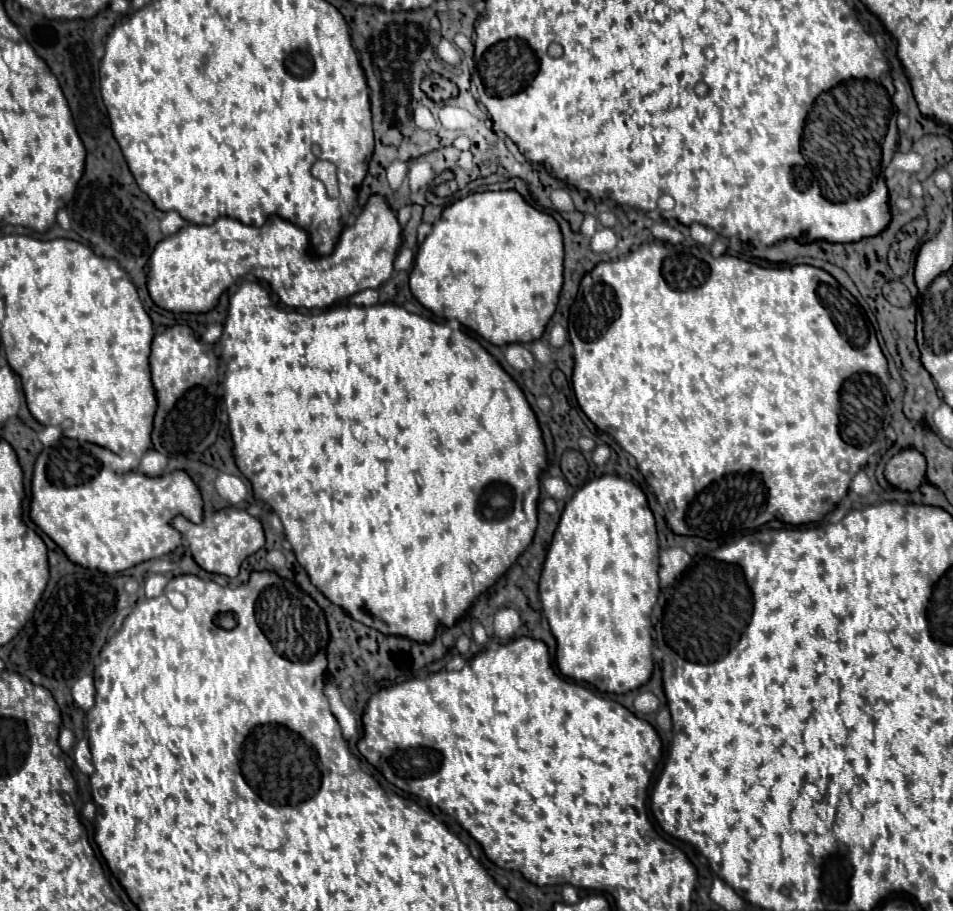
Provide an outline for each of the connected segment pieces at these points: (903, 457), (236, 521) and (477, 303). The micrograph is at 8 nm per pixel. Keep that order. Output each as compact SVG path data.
M906 448L886 462L886 480L900 490L916 490L926 476L926 460L914 450Z
M234 506L218 510L212 518L214 518L214 522L204 520L202 524L194 524L194 522L186 520L184 516L176 516L172 526L176 530L180 530L182 536L188 540L190 552L192 552L192 556L200 568L204 568L208 572L224 574L228 578L234 578L234 576L238 576L240 564L250 554L258 552L264 546L264 542L266 542L264 540L264 528L262 528L260 520L250 516L246 510L234 508Z
M516 190L474 192L444 208L434 230L420 244L410 274L412 294L436 316L458 320L496 346L534 342L552 318L564 272L564 242L558 222L524 200Z

